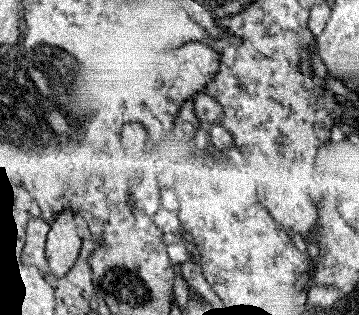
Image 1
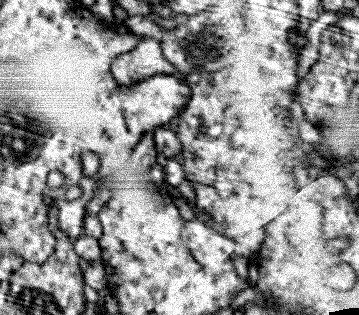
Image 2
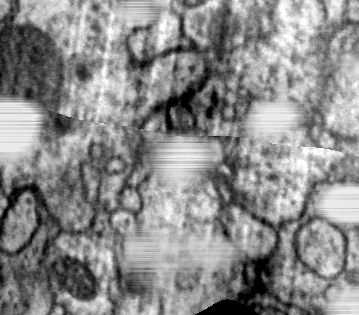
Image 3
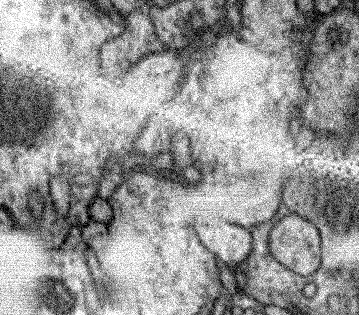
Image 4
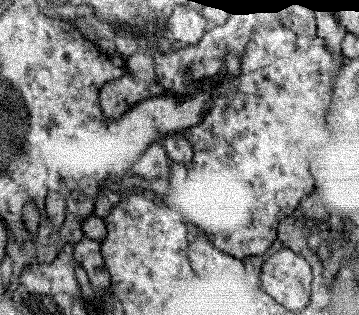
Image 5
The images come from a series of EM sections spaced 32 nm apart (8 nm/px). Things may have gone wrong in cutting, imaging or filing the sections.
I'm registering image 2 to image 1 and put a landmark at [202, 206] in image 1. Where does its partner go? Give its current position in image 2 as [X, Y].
[124, 237]

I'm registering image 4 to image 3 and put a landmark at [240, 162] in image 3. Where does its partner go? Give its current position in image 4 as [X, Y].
[209, 164]

